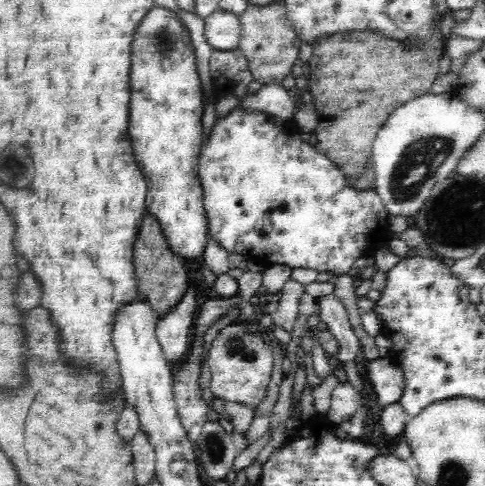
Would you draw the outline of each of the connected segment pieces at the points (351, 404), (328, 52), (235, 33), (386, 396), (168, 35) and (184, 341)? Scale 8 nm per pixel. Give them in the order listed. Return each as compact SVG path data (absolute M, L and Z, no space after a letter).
M340 383L331 394L331 405L324 414L332 424L338 426L350 416L354 416L360 407L364 407L359 388L348 383Z
M440 29L434 31L422 48L406 48L376 31L362 30L338 32L316 40L311 47L308 88L324 130L324 134L316 134L314 148L334 162L352 188L374 189L374 139L399 106L429 92L444 52Z
M218 7L204 22L206 41L214 51L230 51L238 47L241 36L238 15Z
M390 354L367 362L366 376L376 394L376 402L384 407L397 402L403 390L403 373Z
M156 5L136 27L132 44L130 140L136 164L146 177L146 211L155 216L171 252L182 260L203 254L209 238L198 174L204 109L195 48L187 27L174 11Z
M189 284L189 288L182 294L182 300L155 324L155 333L163 356L172 368L176 368L183 360L190 345L191 327L195 322L197 305L196 288L196 285Z

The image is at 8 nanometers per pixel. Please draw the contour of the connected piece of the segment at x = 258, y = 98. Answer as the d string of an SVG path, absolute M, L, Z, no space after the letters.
M267 84L252 95L239 101L238 107L246 111L262 111L272 116L282 116L282 119L293 120L294 103L288 95L288 91L280 84Z

